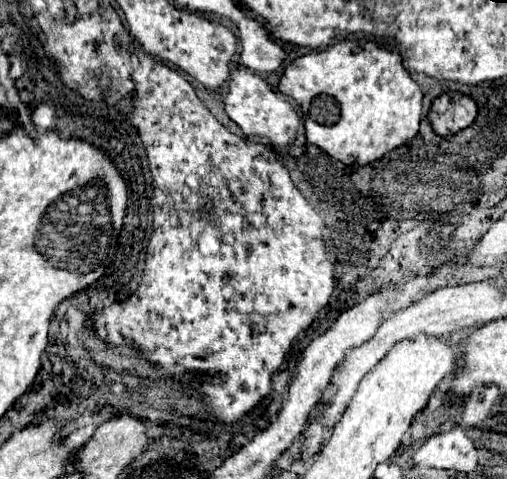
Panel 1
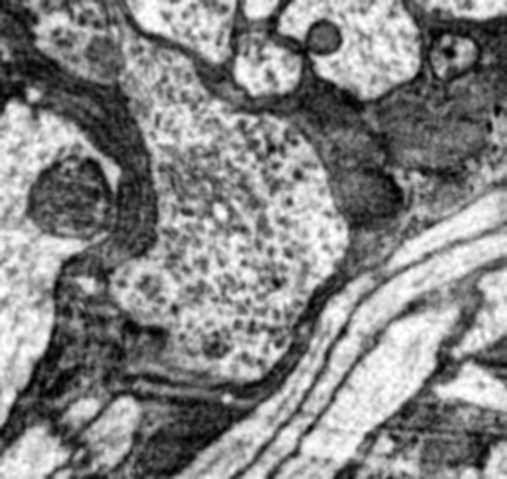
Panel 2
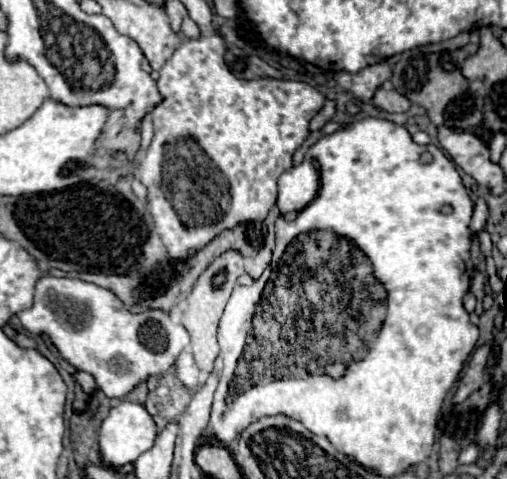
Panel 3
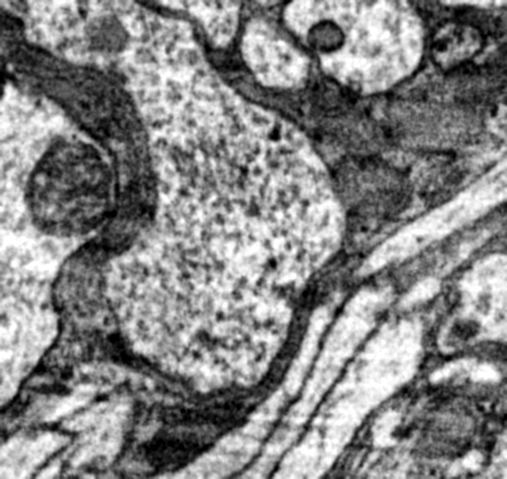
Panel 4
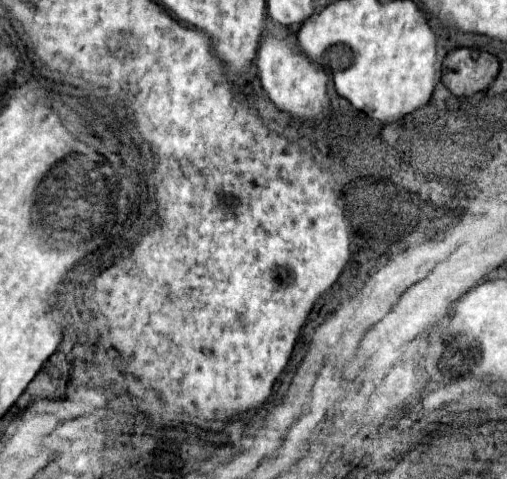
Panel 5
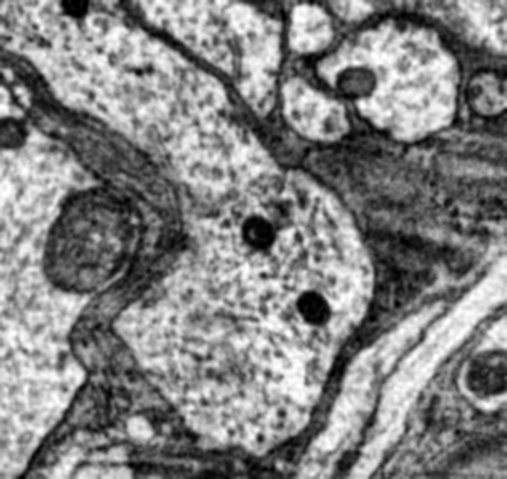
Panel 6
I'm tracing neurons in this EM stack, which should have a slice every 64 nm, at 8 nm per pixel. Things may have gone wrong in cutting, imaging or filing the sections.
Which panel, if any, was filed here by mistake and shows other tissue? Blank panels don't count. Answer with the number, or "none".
3

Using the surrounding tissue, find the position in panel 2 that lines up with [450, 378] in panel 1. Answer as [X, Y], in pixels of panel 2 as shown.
[482, 315]

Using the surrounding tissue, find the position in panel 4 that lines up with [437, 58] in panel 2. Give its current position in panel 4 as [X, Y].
[442, 46]

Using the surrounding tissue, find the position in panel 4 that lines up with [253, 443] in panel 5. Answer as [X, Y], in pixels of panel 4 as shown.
[254, 428]

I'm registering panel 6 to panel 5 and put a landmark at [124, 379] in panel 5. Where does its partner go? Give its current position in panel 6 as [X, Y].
[168, 403]

